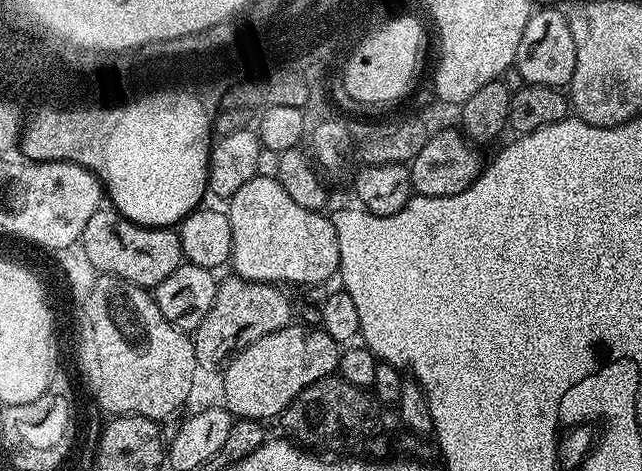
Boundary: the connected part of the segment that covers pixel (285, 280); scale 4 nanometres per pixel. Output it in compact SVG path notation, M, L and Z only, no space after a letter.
M256 175L250 182L246 182L246 186L242 186L242 190L235 192L227 204L226 211L230 218L232 235L230 268L240 279L277 286L289 286L288 284L313 286L337 275L340 251L336 227L324 212L311 212L298 206L298 202L294 202L294 198L286 194L279 180Z

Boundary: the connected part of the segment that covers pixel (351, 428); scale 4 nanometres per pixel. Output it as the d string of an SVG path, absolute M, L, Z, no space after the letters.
M339 374L322 378L306 386L306 390L302 390L282 414L287 439L305 450L315 450L320 454L347 453L344 452L347 448L363 445L373 431L372 404L373 397L365 389L346 382Z

